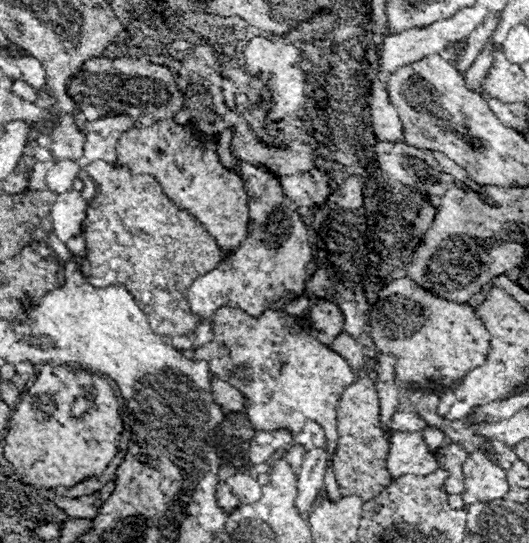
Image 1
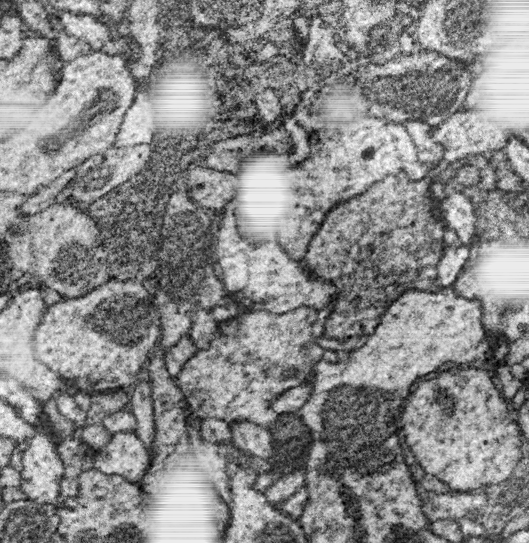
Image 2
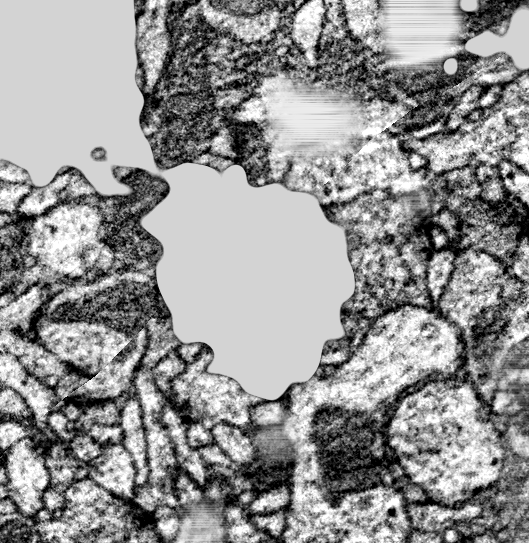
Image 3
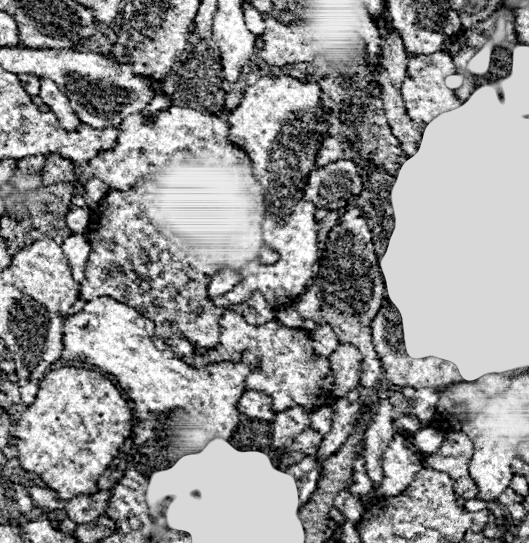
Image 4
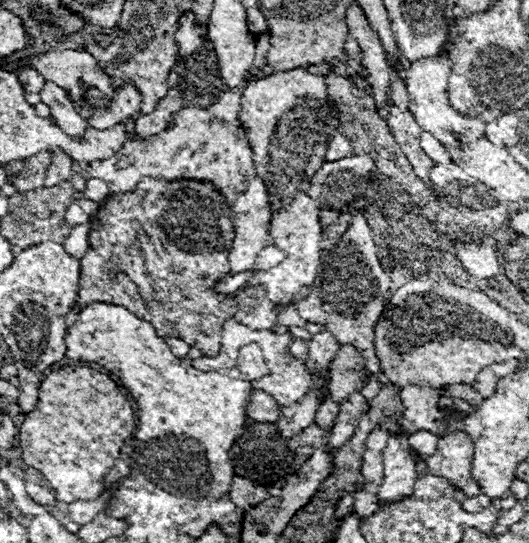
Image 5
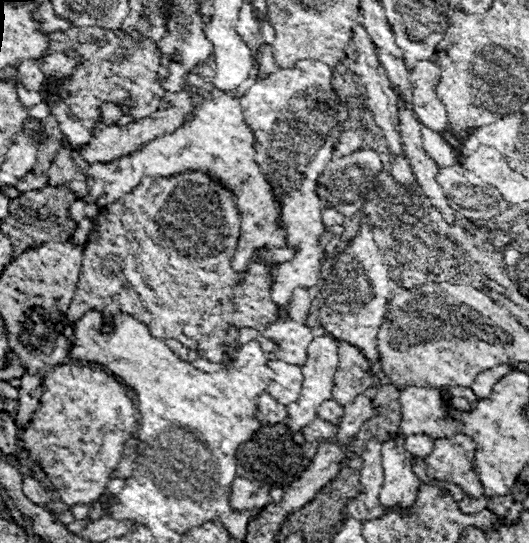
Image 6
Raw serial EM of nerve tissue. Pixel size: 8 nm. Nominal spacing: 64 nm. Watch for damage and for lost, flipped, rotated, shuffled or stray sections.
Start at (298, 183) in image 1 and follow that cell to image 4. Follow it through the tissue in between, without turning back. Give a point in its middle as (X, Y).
(329, 187)

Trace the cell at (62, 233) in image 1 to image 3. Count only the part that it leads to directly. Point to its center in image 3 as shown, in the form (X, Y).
(446, 221)

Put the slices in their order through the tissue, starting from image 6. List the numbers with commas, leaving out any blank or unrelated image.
6, 5, 4, 3, 2, 1

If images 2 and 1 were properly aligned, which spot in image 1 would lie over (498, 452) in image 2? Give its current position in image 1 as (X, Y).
(30, 452)

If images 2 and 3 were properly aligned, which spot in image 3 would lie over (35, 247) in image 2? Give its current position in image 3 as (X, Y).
(47, 236)

